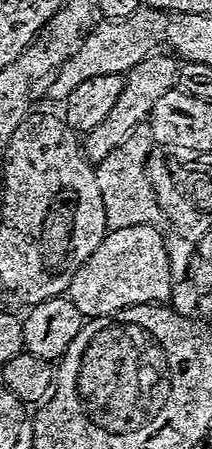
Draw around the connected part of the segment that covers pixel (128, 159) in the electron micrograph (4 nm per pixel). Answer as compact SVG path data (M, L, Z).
M145 122L134 126L106 158L95 165L98 178L98 190L102 190L102 206L106 206L106 218L109 229L138 226L139 224L159 225L162 213L154 186L148 177L148 155L152 152L154 141L151 123Z

